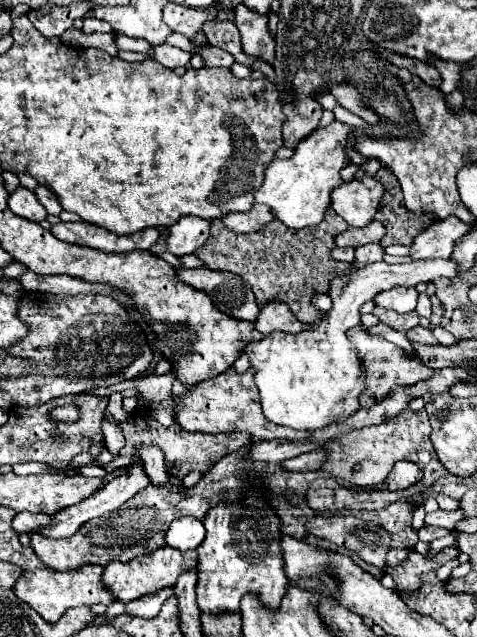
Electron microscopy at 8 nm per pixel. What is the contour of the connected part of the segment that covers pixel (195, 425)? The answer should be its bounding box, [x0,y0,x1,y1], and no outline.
[175,368,307,442]

